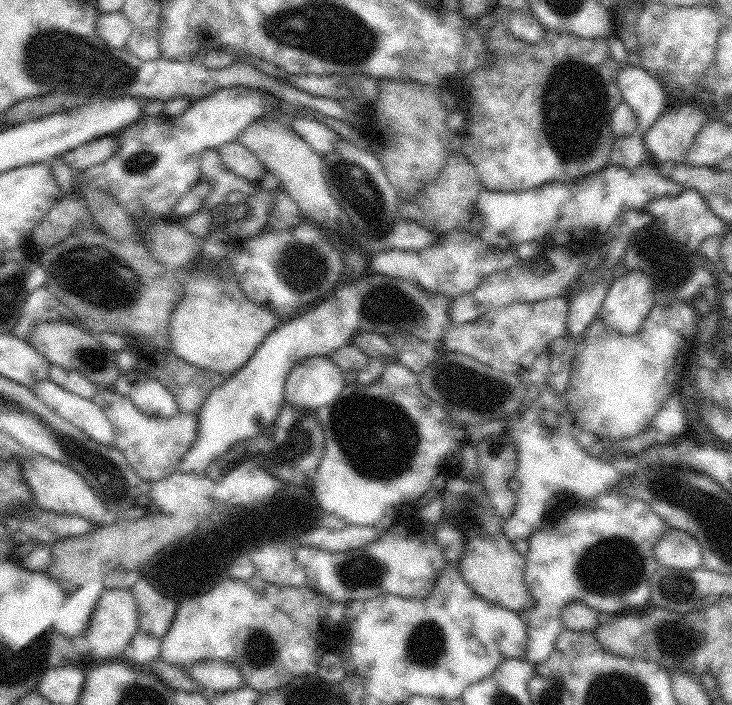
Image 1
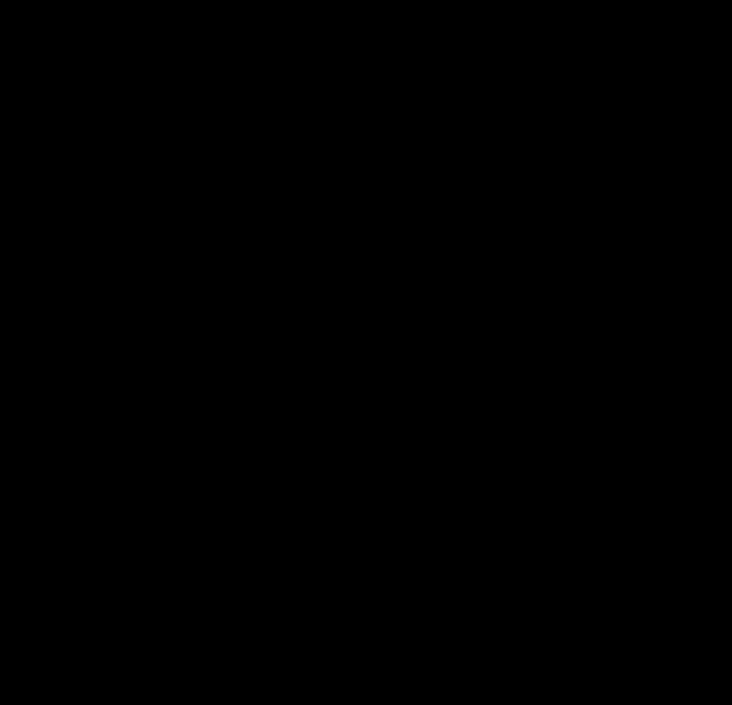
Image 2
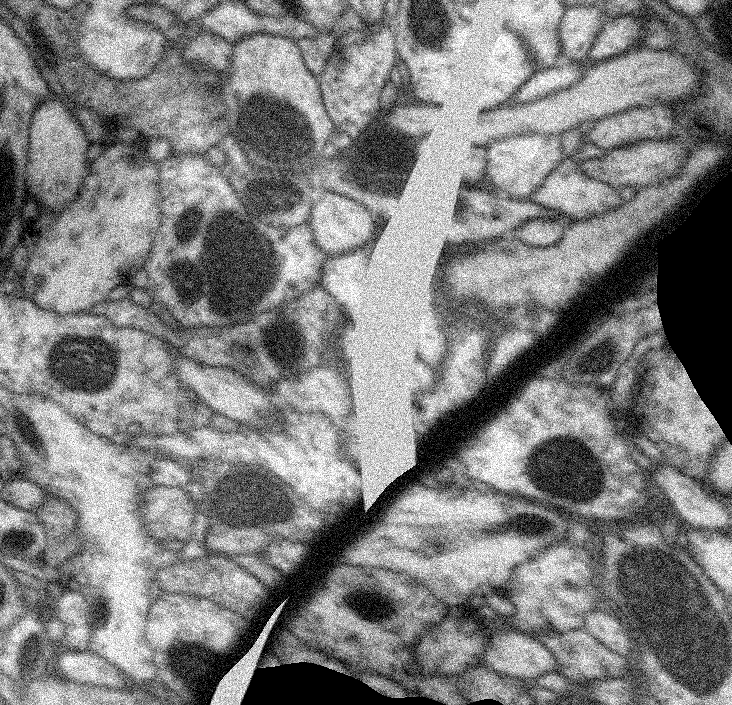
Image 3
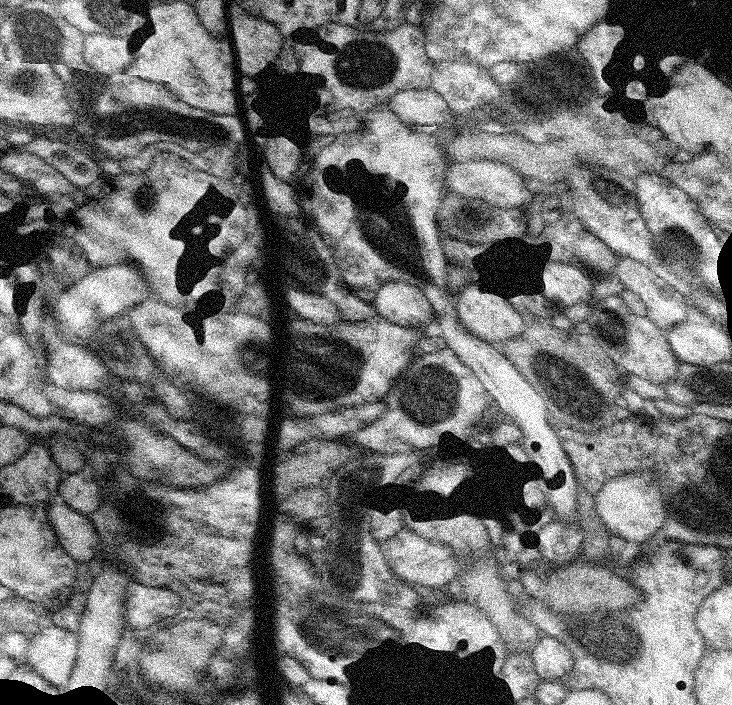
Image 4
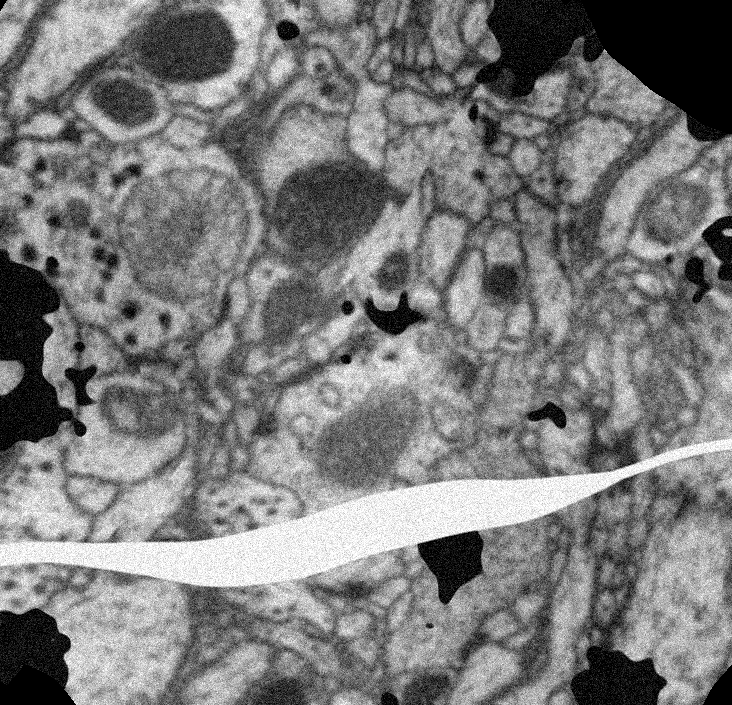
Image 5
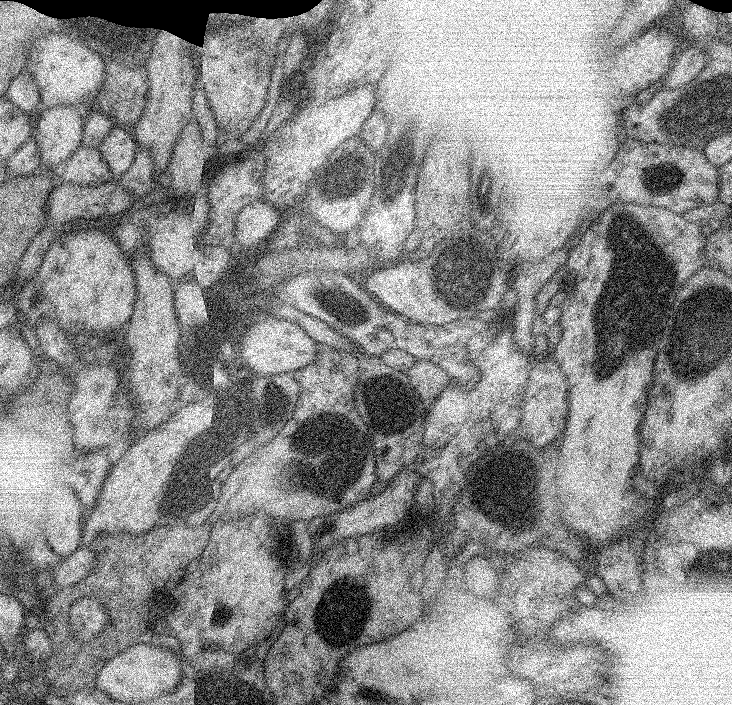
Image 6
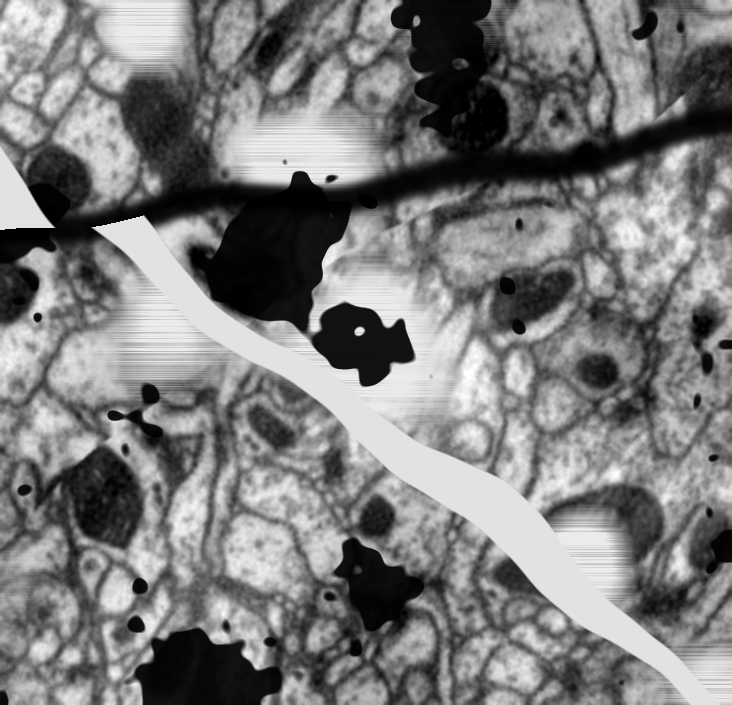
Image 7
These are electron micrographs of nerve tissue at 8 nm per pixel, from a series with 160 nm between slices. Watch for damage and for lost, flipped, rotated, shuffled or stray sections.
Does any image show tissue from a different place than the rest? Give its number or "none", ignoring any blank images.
5

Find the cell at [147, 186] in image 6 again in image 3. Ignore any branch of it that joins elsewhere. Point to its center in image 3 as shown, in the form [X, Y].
[554, 80]

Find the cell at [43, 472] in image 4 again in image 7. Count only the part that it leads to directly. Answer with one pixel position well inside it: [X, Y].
[513, 668]

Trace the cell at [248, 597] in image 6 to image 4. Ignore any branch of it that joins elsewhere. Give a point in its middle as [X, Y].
[76, 312]

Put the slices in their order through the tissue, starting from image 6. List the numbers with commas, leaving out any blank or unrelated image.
6, 3, 7, 1, 4

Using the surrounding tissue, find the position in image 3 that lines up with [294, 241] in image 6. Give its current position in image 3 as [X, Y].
[529, 254]

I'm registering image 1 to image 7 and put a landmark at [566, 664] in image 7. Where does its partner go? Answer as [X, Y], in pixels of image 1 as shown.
[671, 93]

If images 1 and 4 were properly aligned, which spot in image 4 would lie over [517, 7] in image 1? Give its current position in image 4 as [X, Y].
[206, 620]

